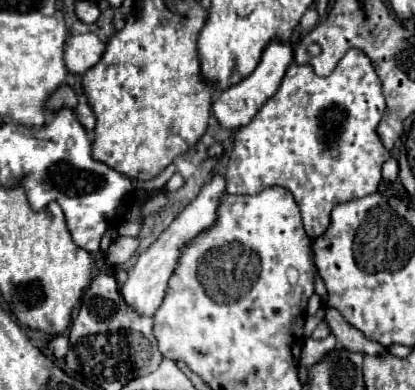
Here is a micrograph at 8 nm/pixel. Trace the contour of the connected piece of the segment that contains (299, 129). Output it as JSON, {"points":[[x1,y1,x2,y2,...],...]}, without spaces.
{"points":[[350,49,328,77,318,77,312,65,292,63,278,91,262,105,248,125,238,127,234,133,234,149,226,169,228,193,256,195,266,187,280,185,294,195,308,237,320,237,320,233,330,225,330,211,338,203,366,197,378,189,382,163,390,157,390,151,384,149,376,133,384,111,386,101,382,95,382,83,372,61,360,49]]}

